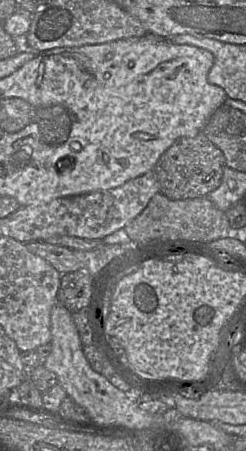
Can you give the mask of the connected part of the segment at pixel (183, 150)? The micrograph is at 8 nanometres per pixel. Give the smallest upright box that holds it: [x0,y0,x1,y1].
[155,133,226,200]

